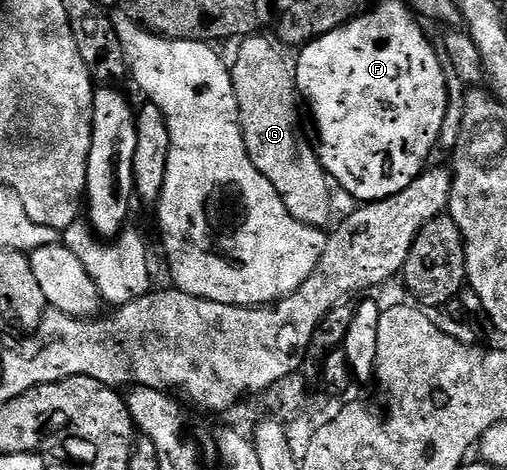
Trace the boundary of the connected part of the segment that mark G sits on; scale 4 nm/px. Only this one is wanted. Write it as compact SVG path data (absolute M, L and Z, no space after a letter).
M263 34L246 37L240 43L243 45L235 56L235 64L230 65L247 153L253 166L273 182L273 190L281 194L292 218L311 228L334 229L337 218L331 215L335 202L331 197L333 181L323 169L312 141L310 144L303 137L303 128L299 125L301 93L295 83L295 73L289 60L287 64L286 58L279 53L280 45L265 37Z

